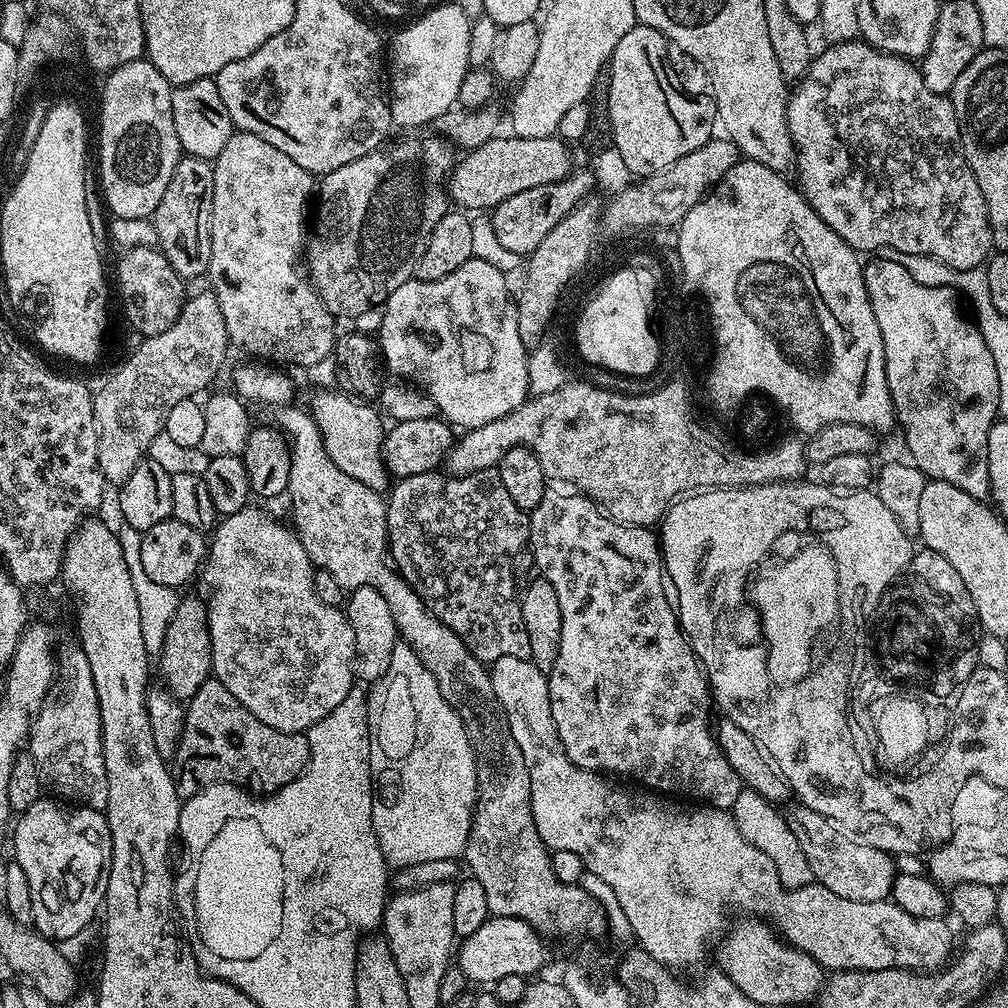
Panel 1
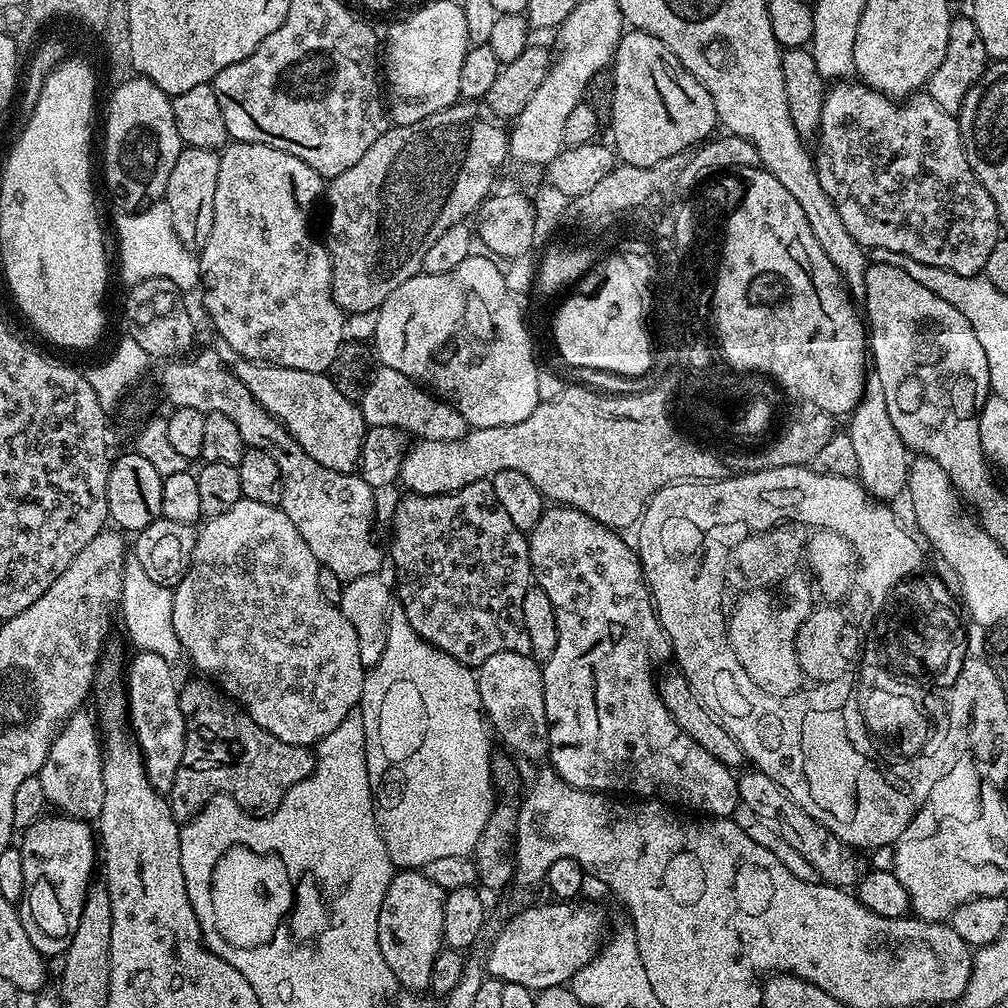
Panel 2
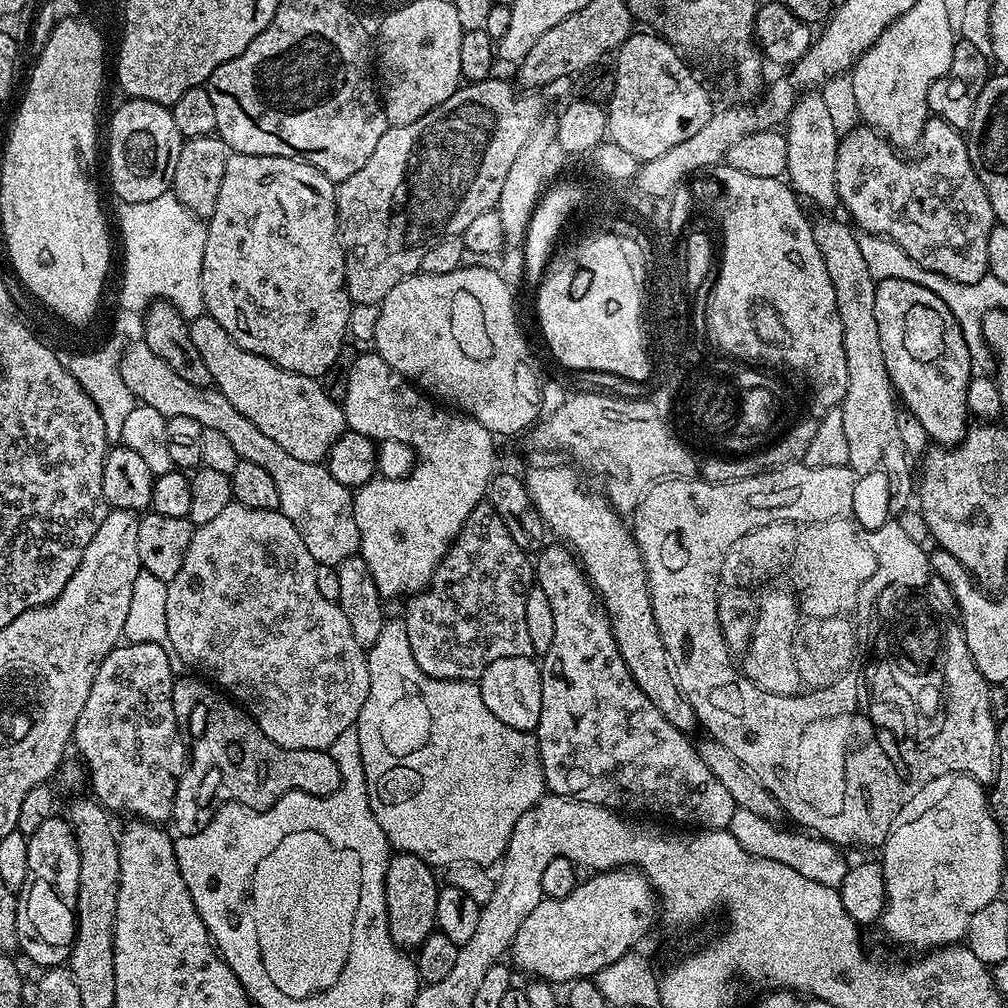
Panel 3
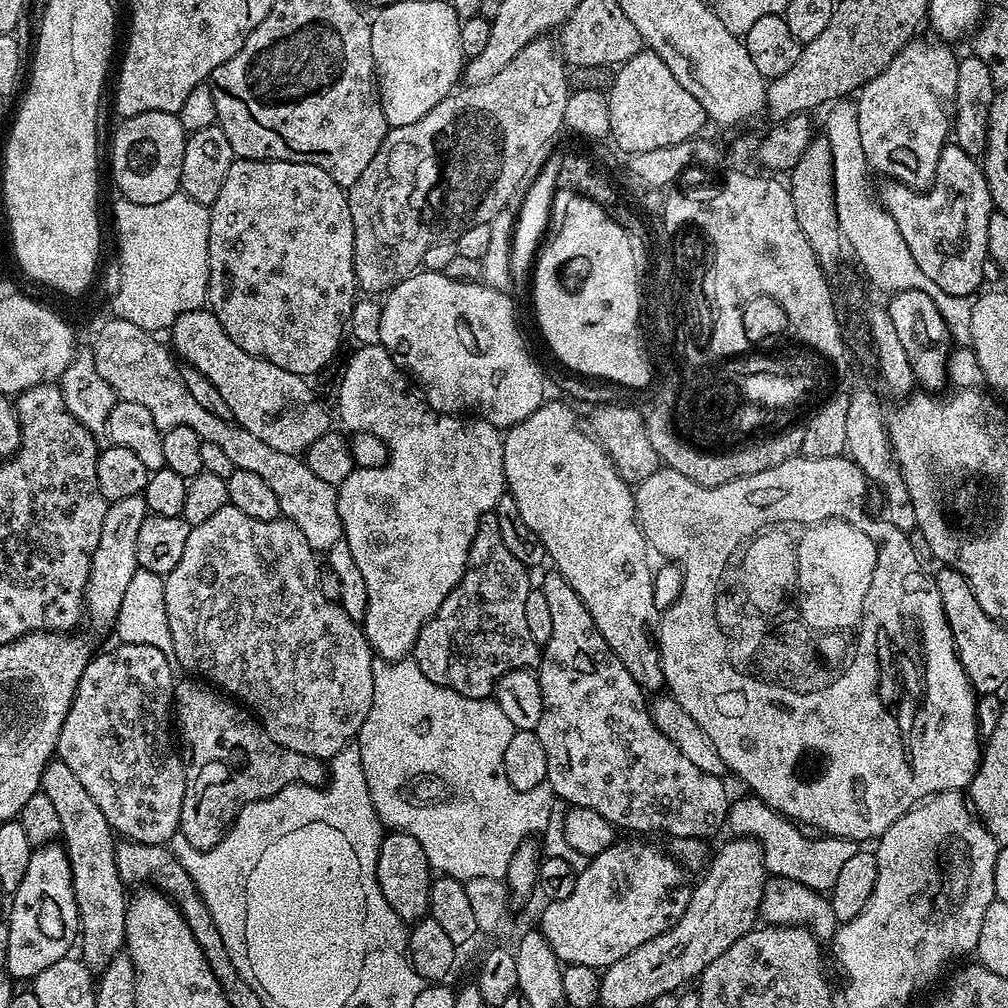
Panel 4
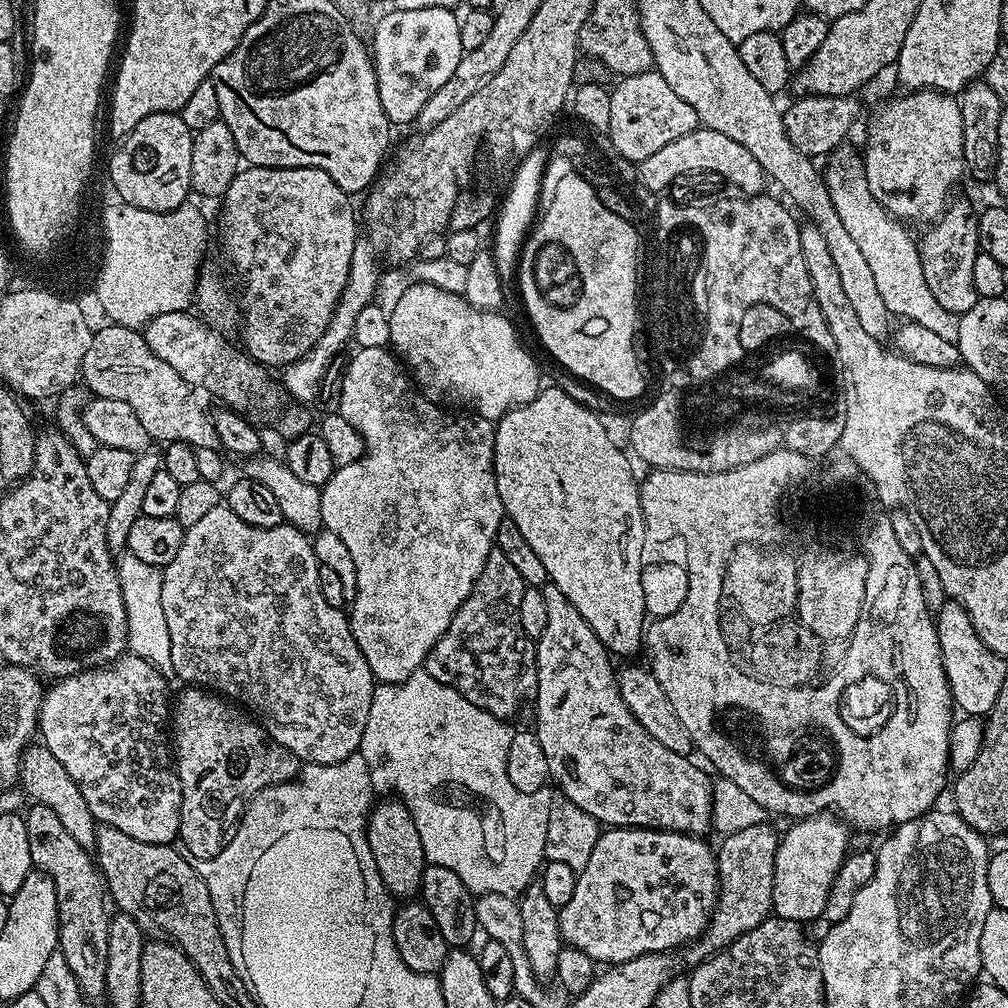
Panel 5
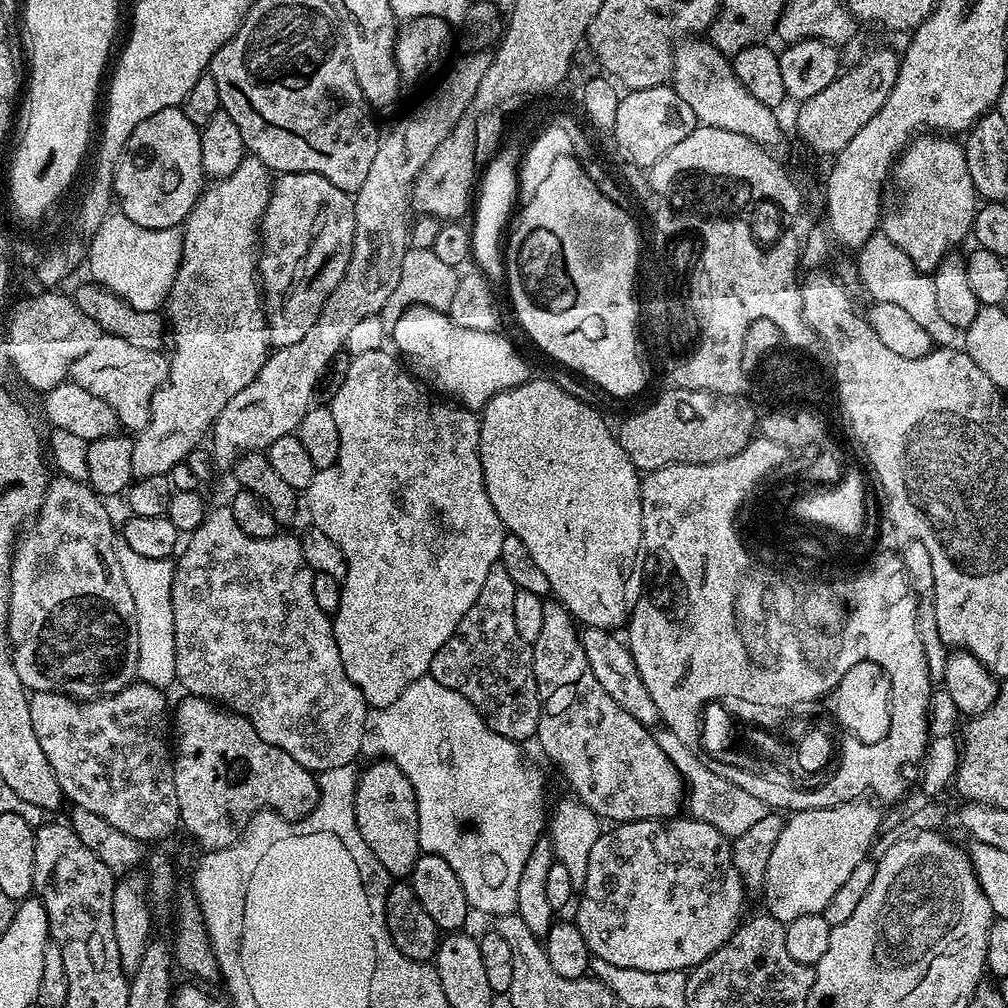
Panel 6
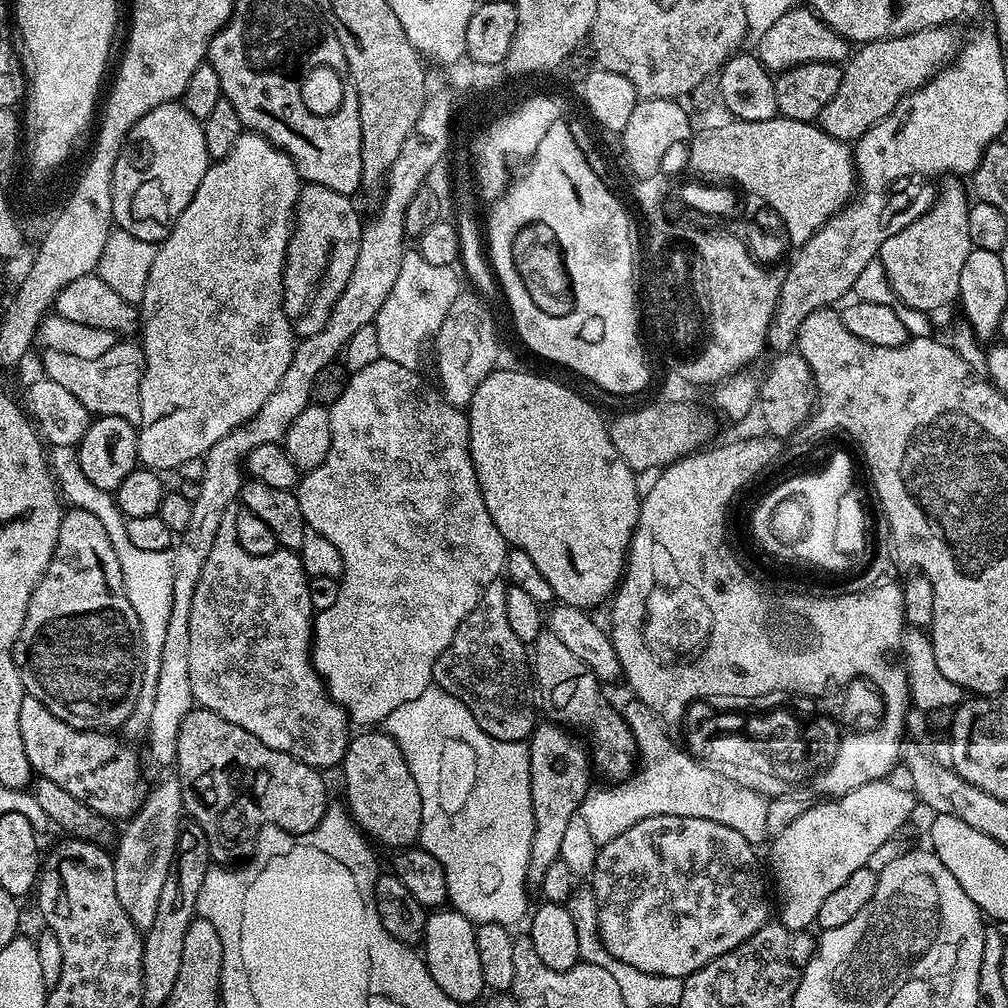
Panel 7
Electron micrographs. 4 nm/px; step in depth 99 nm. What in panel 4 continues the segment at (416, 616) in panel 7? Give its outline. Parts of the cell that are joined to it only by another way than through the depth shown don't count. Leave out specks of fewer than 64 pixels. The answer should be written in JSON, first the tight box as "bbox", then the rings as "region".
{"bbox":[334,344,506,662],"region":[[[366,344],[355,350],[357,352],[344,364],[342,386],[338,398],[334,402],[334,408],[340,411],[340,420],[348,427],[348,430],[369,432],[382,438],[382,442],[388,447],[388,461],[380,468],[356,468],[338,485],[336,490],[338,518],[342,518],[344,541],[350,546],[350,554],[354,554],[354,562],[358,562],[358,570],[362,570],[362,578],[366,582],[366,614],[362,621],[364,637],[367,638],[368,645],[372,647],[373,653],[379,659],[391,662],[405,659],[415,649],[416,639],[422,626],[435,614],[438,606],[442,606],[442,602],[446,602],[450,590],[454,590],[454,586],[458,586],[458,582],[464,577],[464,570],[468,567],[468,555],[472,549],[480,520],[495,509],[498,498],[505,495],[506,492],[504,437],[501,429],[495,428],[490,422],[479,418],[465,418],[460,414],[439,412],[430,407],[428,401],[410,383],[406,373],[392,361],[392,355],[380,344]]]}

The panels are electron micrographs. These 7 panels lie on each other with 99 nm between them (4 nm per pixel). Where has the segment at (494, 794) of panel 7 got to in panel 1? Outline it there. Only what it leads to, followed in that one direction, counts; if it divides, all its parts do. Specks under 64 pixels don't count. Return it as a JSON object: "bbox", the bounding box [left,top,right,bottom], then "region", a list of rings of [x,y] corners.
{"bbox":[368,642,478,869],"region":[[[398,642],[390,667],[368,692],[370,730],[370,770],[372,771],[372,821],[380,849],[393,869],[414,866],[414,862],[434,862],[437,858],[459,861],[468,845],[472,816],[476,813],[478,774],[476,752],[466,734],[462,718],[442,698],[434,674],[420,661],[409,644]]]}

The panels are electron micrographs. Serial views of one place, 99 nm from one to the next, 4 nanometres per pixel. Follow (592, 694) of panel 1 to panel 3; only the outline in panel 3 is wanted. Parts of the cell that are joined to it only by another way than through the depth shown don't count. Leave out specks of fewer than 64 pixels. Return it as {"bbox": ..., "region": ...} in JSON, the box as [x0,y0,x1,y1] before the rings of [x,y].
{"bbox":[534,543,737,829],"region":[[[552,543],[539,553],[540,561],[537,559],[534,564],[535,587],[546,594],[550,610],[554,610],[554,642],[550,642],[550,650],[543,653],[540,664],[542,714],[535,731],[547,791],[628,814],[649,812],[652,818],[669,816],[680,826],[727,829],[737,810],[734,798],[730,798],[726,786],[714,778],[710,766],[702,762],[696,744],[670,726],[670,722],[654,710],[654,702],[638,690],[630,670],[626,670],[626,662],[622,662],[622,654],[614,646],[609,625],[602,622],[599,599],[588,600],[590,585],[577,557],[563,543]]]}

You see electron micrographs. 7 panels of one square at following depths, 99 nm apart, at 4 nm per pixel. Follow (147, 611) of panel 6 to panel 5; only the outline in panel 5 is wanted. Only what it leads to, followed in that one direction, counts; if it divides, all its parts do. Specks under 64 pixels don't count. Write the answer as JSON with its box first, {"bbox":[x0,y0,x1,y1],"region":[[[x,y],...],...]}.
{"bbox":[116,554,175,677],"region":[[[124,554],[119,557],[116,573],[122,586],[122,602],[126,606],[128,652],[151,662],[164,677],[175,677],[174,662],[170,658],[170,630],[166,630],[166,613],[162,610],[163,571],[150,566],[150,562],[141,562],[131,554]]]}

